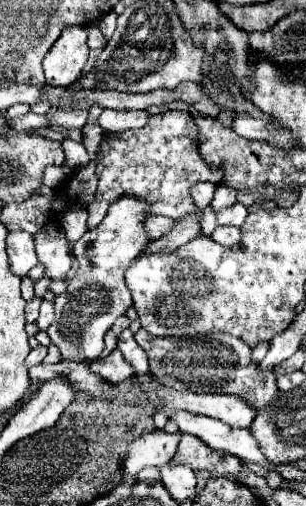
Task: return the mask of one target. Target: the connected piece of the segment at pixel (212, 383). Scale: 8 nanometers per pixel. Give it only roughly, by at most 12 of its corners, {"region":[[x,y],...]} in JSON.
{"region":[[225,333],[135,341],[173,391],[227,393],[257,411],[275,369]]}

